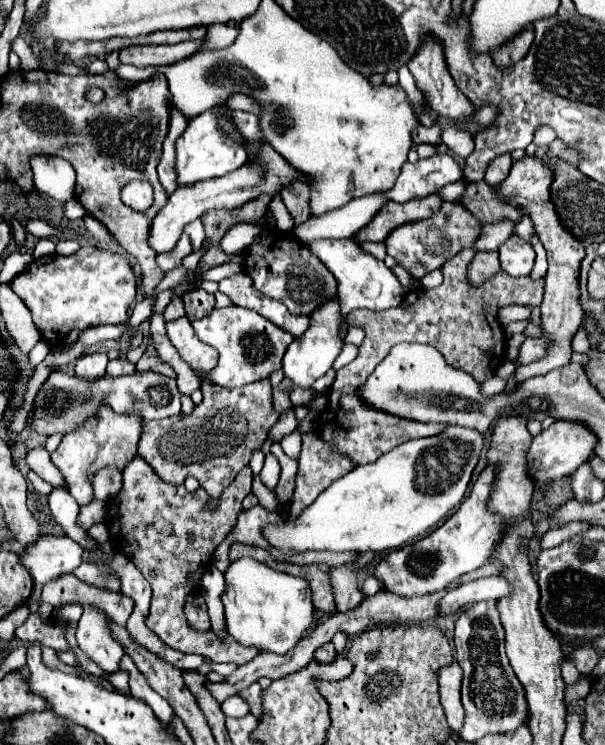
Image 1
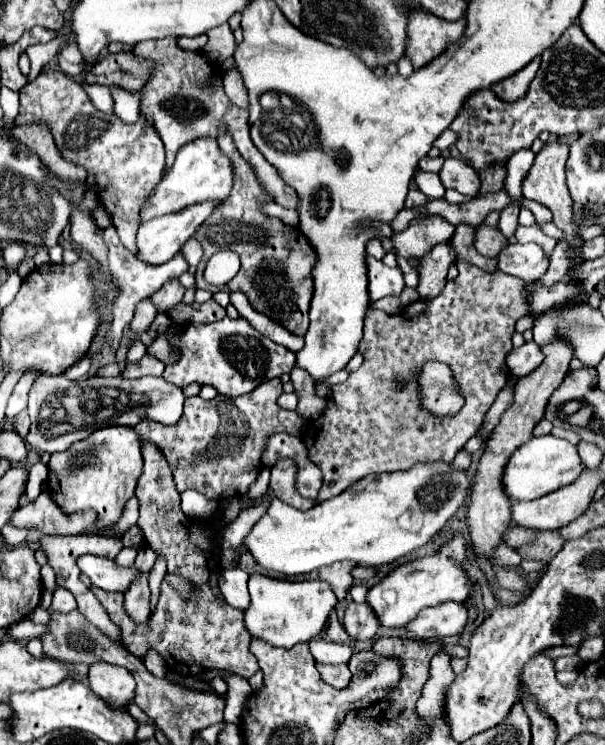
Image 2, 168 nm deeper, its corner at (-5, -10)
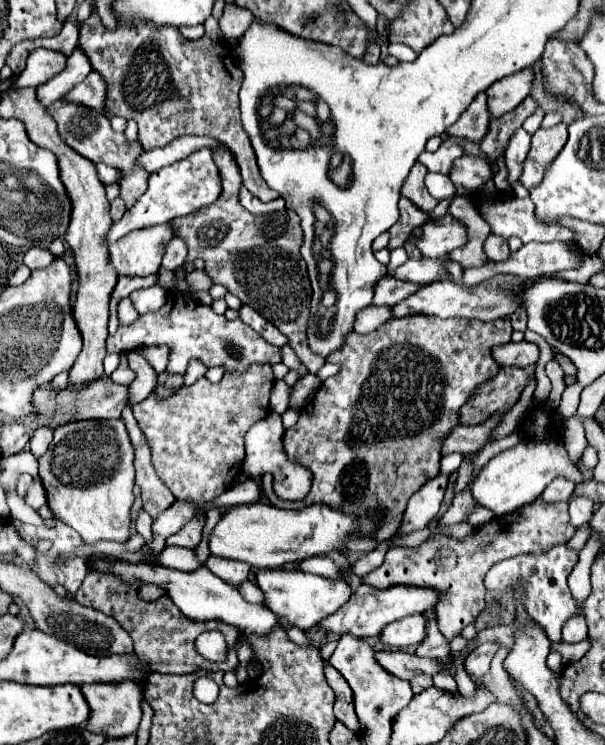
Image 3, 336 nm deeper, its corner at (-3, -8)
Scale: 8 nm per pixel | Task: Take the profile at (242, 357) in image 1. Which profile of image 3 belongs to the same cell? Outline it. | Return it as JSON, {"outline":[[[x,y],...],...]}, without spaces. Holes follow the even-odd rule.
{"outline":[[[169,292],[167,304],[161,310],[151,312],[151,314],[143,314],[129,326],[119,326],[117,332],[107,338],[107,352],[121,354],[121,352],[129,352],[154,344],[171,346],[167,372],[169,374],[181,374],[181,376],[187,372],[187,366],[191,360],[201,360],[207,368],[219,366],[219,368],[223,368],[225,374],[245,374],[253,364],[279,364],[281,362],[281,348],[271,346],[267,340],[263,340],[259,334],[255,334],[255,330],[251,330],[241,318],[229,322],[224,315],[219,316],[213,312],[211,306],[195,304],[195,300],[191,300],[191,296],[183,298],[183,294],[175,294],[175,292]]]}

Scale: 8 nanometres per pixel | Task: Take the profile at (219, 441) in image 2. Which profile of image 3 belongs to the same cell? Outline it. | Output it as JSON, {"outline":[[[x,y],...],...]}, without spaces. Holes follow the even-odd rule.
{"outline":[[[255,366],[255,370],[249,370],[249,374],[224,374],[218,383],[211,383],[203,377],[189,387],[182,385],[171,398],[163,402],[159,402],[155,396],[149,396],[143,402],[131,406],[135,420],[149,438],[153,466],[159,478],[169,486],[169,490],[179,502],[193,502],[197,506],[197,516],[203,516],[205,504],[213,502],[225,490],[229,490],[243,472],[243,460],[245,460],[243,438],[255,422],[263,420],[271,412],[269,394],[273,382],[275,376],[271,366]]]}

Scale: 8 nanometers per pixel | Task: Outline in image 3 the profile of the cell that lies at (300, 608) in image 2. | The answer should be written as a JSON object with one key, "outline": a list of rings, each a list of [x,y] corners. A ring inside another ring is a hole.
{"outline":[[[259,570],[255,574],[257,586],[263,592],[263,606],[269,608],[279,622],[289,622],[291,626],[307,632],[317,626],[323,618],[337,612],[351,596],[351,588],[345,580],[329,580],[305,572],[285,572],[285,570]]]}

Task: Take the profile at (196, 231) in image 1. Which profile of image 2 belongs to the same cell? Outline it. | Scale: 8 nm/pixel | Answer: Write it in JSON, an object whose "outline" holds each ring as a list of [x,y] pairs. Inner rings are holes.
{"outline":[[[189,238],[189,240],[183,244],[181,254],[183,254],[183,258],[185,258],[191,266],[197,266],[199,260],[201,260],[201,256],[203,256],[203,250],[201,250],[201,244],[199,244],[197,240]]]}

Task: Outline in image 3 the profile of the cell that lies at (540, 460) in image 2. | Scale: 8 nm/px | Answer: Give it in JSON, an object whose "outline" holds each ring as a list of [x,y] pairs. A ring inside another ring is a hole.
{"outline":[[[545,438],[541,442],[523,440],[517,446],[491,458],[479,470],[471,486],[471,492],[479,506],[493,510],[497,516],[503,516],[503,514],[511,514],[519,510],[521,506],[535,502],[535,498],[539,498],[545,486],[549,486],[555,478],[567,478],[567,480],[573,480],[575,484],[583,480],[581,472],[577,470],[577,466],[567,454],[563,440],[561,438]]]}

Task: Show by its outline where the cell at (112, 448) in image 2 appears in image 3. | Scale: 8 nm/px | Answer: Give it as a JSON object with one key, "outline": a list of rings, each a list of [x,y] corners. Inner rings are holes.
{"outline":[[[103,420],[103,422],[73,422],[71,426],[61,426],[55,430],[55,438],[49,450],[39,458],[39,478],[47,490],[47,504],[53,514],[67,526],[79,532],[87,544],[99,540],[127,542],[131,534],[129,510],[133,506],[133,486],[135,486],[135,466],[133,466],[133,446],[125,430],[123,420]]]}

